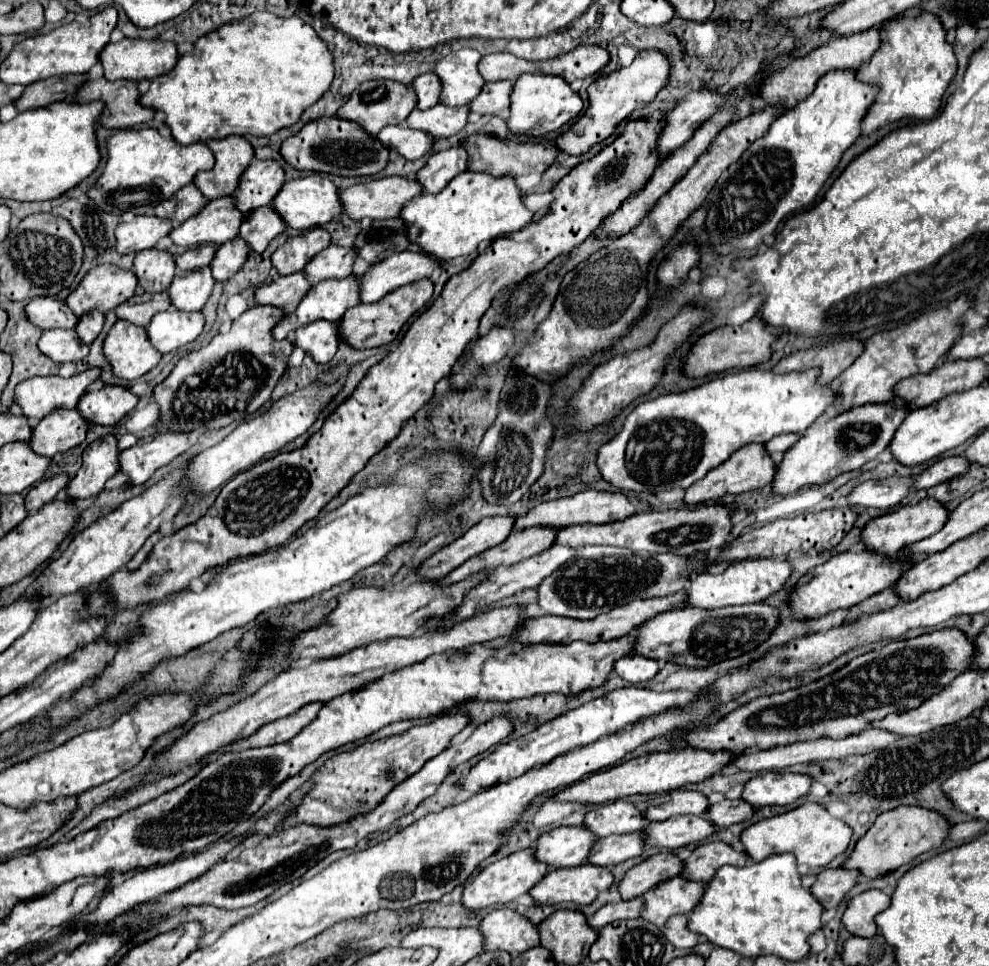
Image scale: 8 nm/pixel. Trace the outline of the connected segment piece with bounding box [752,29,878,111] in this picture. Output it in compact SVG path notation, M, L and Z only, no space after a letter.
M868 29L864 33L856 33L856 35L848 35L848 37L838 37L838 39L830 39L828 43L816 47L812 53L808 53L806 57L798 57L794 61L790 61L790 65L786 65L786 69L782 69L782 73L774 73L774 77L770 77L770 85L766 85L766 93L762 93L762 105L752 105L754 111L764 109L766 105L772 103L784 103L786 109L794 107L798 101L806 99L814 89L818 79L826 73L826 71L834 71L834 69L856 69L864 59L870 59L874 49L878 49L878 29Z

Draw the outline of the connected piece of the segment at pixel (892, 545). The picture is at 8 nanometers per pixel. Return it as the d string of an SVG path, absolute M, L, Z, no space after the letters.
M924 499L916 505L904 505L898 507L886 515L880 515L876 519L870 519L866 523L866 527L862 529L862 543L866 549L874 551L874 553L884 553L888 557L892 557L894 553L898 553L898 549L902 549L904 545L910 545L918 539L926 539L932 533L936 533L944 523L946 523L948 511L934 499Z

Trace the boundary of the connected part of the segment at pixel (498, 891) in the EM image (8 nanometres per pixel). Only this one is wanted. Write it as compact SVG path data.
M528 847L528 849L522 849L518 853L512 853L496 863L490 863L484 871L480 871L466 887L464 887L464 893L462 893L462 903L468 907L468 909L484 909L484 907L492 907L492 905L504 905L504 903L510 903L514 901L516 897L528 893L546 873L550 871L550 867L546 867L542 861L538 861L534 857L534 849Z

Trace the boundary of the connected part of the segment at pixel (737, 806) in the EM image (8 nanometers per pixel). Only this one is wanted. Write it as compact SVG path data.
M726 799L720 801L716 805L712 805L706 815L712 823L716 823L716 827L730 827L734 823L742 823L752 819L756 813L756 807L752 807L748 801L744 799Z

